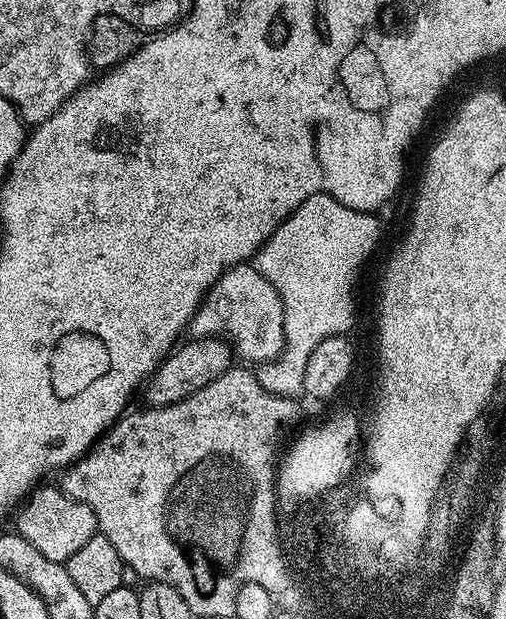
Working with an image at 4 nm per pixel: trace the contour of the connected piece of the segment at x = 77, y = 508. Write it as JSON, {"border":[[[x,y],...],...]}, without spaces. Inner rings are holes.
{"border":[[[46,487],[35,488],[21,506],[23,509],[18,517],[16,532],[28,539],[28,543],[32,543],[32,547],[36,547],[36,551],[40,551],[48,559],[64,563],[72,555],[76,555],[76,551],[80,551],[80,547],[88,543],[88,539],[92,539],[98,533],[98,520],[92,507],[72,499],[63,493],[61,488],[42,488]]]}

